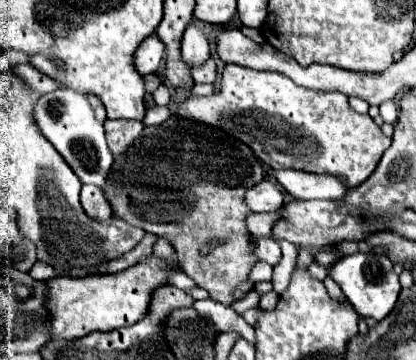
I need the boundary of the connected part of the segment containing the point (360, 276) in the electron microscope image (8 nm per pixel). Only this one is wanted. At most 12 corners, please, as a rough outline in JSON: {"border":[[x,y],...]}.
{"border":[[386,255],[340,257],[328,273],[354,309],[382,321],[400,279]]}

